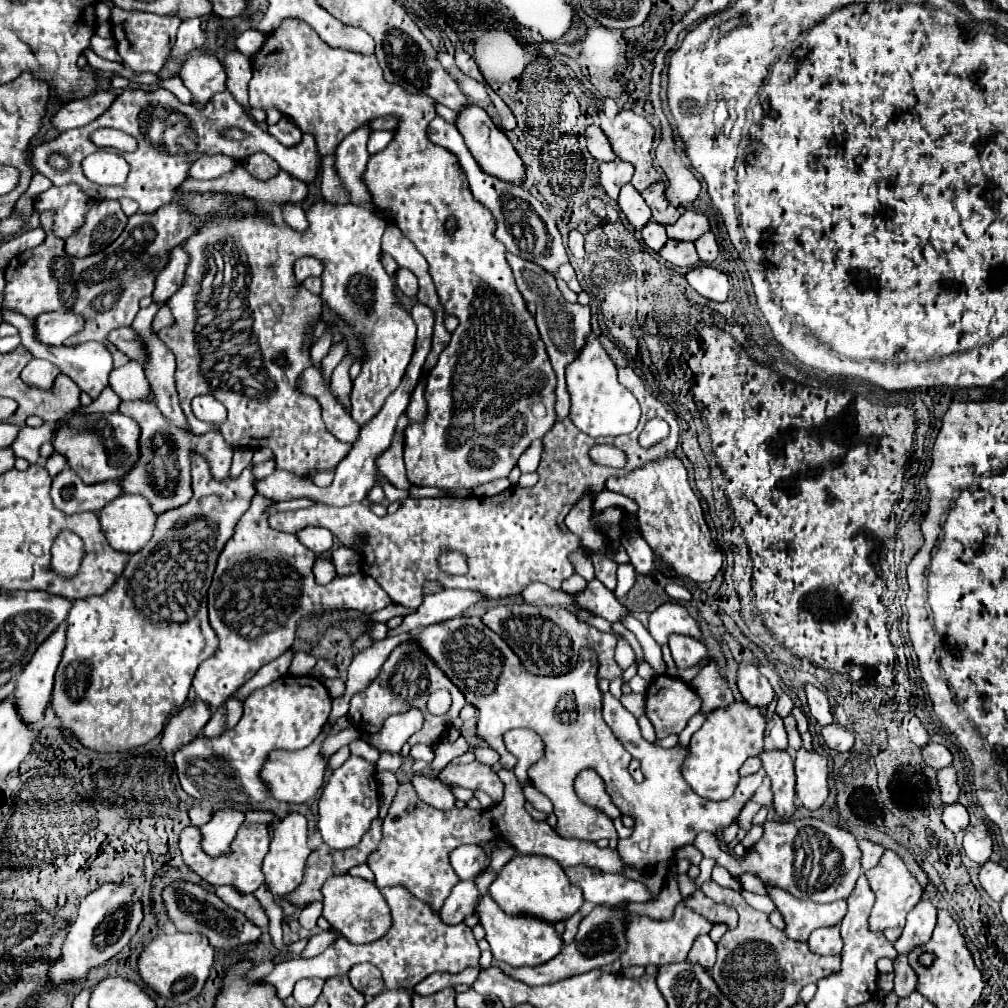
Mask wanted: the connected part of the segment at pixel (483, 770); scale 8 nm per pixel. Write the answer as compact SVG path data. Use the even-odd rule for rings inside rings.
M470 762L470 764L448 764L440 772L440 780L450 788L452 784L458 784L462 788L470 790L484 790L494 803L499 803L504 795L504 784L498 778L498 774L482 762Z

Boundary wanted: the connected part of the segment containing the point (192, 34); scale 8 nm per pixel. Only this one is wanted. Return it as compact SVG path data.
M192 18L192 20L186 20L180 24L178 28L178 38L176 38L176 44L172 46L172 52L164 64L164 68L160 70L160 78L172 78L176 76L176 68L178 68L178 62L188 56L190 52L198 50L206 40L206 34L202 32L200 28L200 18Z

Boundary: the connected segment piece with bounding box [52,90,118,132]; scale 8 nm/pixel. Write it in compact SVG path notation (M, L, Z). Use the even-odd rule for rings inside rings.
M100 90L96 94L76 98L58 110L58 114L52 118L52 124L58 132L86 126L88 122L92 122L100 114L104 114L116 98L118 98L118 94L114 90Z

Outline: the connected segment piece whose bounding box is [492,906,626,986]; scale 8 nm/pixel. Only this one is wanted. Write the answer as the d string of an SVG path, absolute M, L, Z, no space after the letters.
M596 906L580 924L580 930L574 938L574 942L570 946L564 946L562 952L540 964L540 966L522 966L522 968L512 968L506 962L494 962L492 966L500 968L506 976L514 978L514 980L522 980L524 984L532 984L532 986L544 986L544 984L554 984L556 980L564 980L568 976L576 976L594 968L606 968L610 966L614 960L620 958L620 954L624 952L626 940L624 940L624 918L626 912L624 910L612 910L608 906Z

